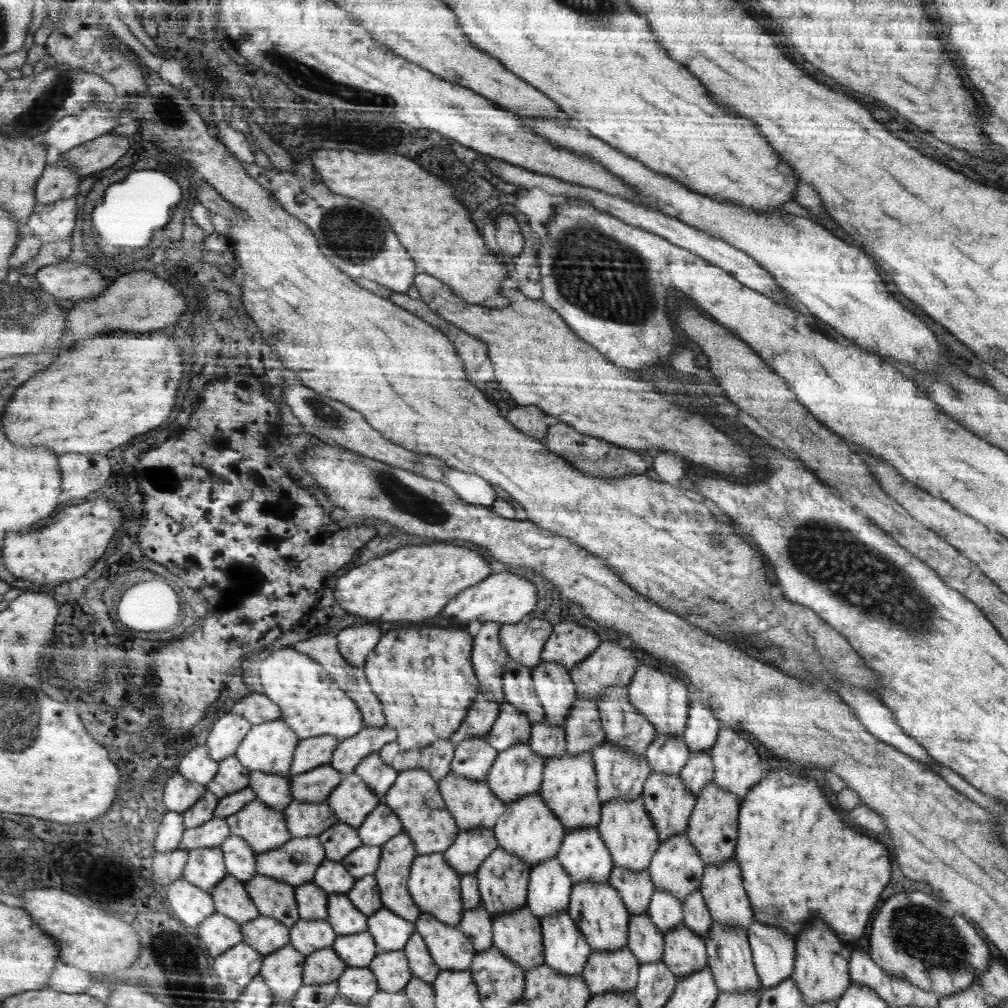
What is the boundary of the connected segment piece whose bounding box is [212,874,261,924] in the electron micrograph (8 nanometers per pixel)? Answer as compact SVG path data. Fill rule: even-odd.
M229 874L220 885L213 889L212 893L217 902L218 912L234 918L241 924L246 924L261 916L257 905L249 897L245 883L232 874Z

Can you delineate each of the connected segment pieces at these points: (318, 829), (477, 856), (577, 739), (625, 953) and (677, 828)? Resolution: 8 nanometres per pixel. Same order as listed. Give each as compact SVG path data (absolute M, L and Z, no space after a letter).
M294 800L282 812L292 838L317 837L340 822L327 801L308 803Z
M480 828L460 832L457 840L445 850L444 860L460 876L475 874L497 846L497 838L493 831Z
M589 700L575 702L564 728L568 755L593 754L605 744L606 734L601 725L600 710Z
M628 948L616 952L592 950L582 978L589 986L591 996L614 992L632 992L640 980L640 964Z
M652 772L645 782L644 792L641 794L641 797L645 799L646 810L650 814L650 818L652 818L653 828L658 832L660 843L666 838L677 837L689 830L689 819L696 808L697 798L686 787L679 774L666 776L662 772Z

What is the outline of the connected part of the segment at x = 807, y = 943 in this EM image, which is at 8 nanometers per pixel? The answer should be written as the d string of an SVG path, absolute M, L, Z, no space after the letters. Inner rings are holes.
M814 922L806 926L796 940L796 968L793 970L792 978L801 990L805 1002L810 1006L838 1000L849 989L848 960L840 954L840 950L840 940L834 936L832 930L826 928L824 922Z

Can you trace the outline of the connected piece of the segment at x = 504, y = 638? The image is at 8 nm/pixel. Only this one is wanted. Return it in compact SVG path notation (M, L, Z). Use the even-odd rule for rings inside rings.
M526 616L516 624L501 625L500 640L511 660L532 670L541 664L545 642L552 632L553 623L548 619Z

